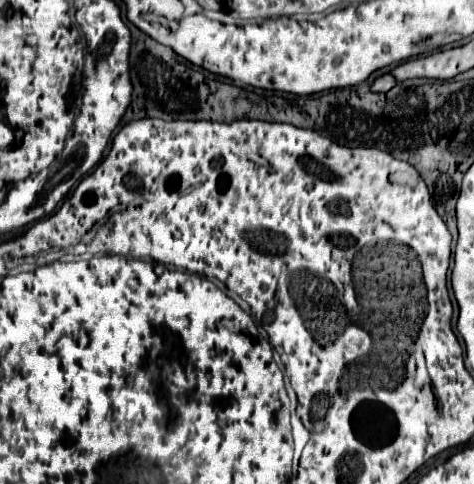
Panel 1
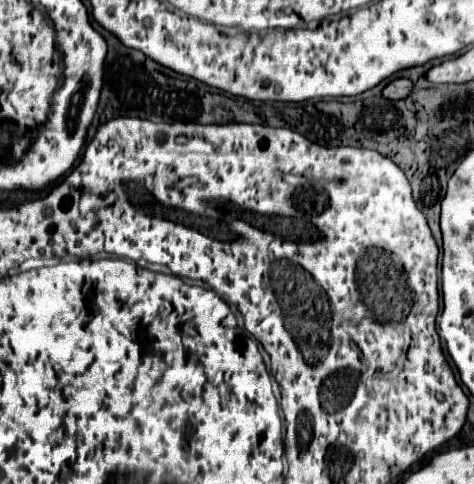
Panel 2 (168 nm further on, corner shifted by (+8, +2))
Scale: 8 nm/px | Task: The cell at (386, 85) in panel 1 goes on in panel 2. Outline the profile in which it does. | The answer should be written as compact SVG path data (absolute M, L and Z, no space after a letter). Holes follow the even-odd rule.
M397 77L397 79L393 79L391 83L387 83L381 93L383 93L385 97L389 97L389 99L401 99L401 97L405 97L411 89L413 89L413 83L411 83L409 79Z

